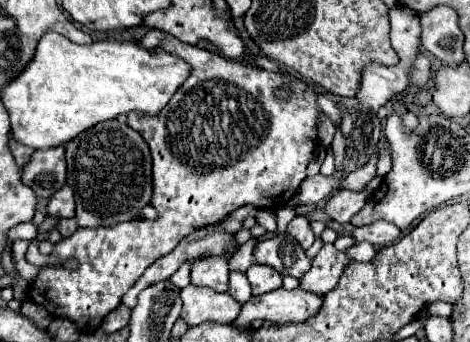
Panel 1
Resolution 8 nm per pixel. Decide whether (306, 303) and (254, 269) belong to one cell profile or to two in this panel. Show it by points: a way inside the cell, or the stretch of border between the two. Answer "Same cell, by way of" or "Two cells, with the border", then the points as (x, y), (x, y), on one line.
Two cells, with the border (252, 296), (260, 296), (261, 294), (267, 294), (267, 292), (273, 292), (273, 290), (278, 290), (282, 287)

